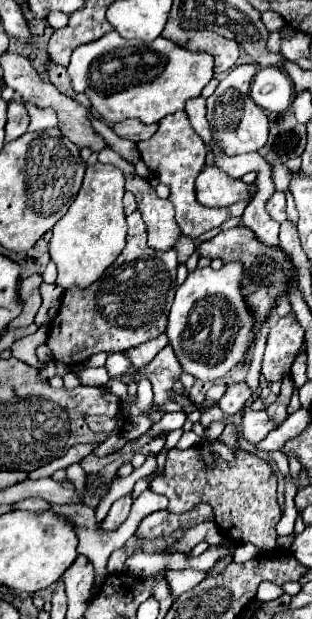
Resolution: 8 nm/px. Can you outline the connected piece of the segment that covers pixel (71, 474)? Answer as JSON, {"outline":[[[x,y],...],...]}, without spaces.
{"outline":[[[72,464],[72,466],[68,466],[66,468],[66,476],[74,482],[74,486],[76,486],[76,492],[80,494],[82,492],[82,488],[84,488],[84,470],[82,470],[82,466],[80,464]]]}

